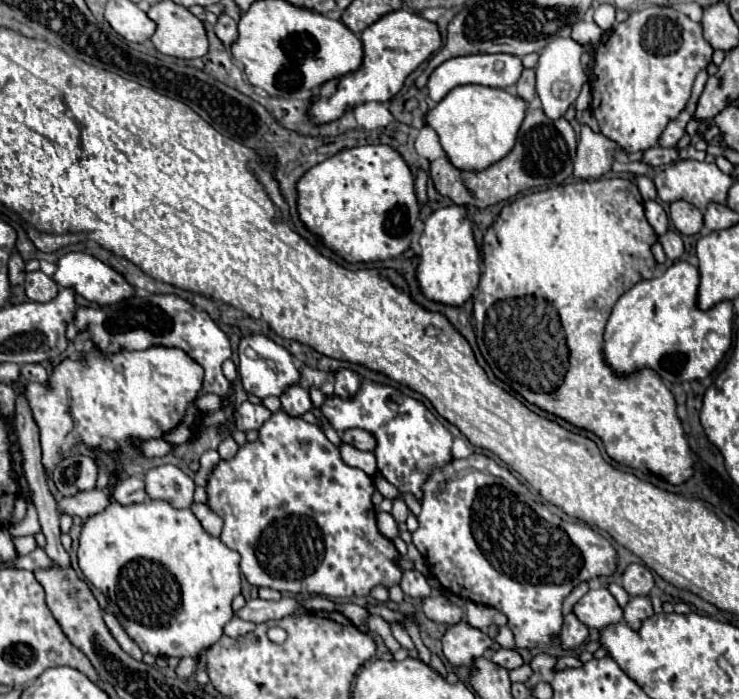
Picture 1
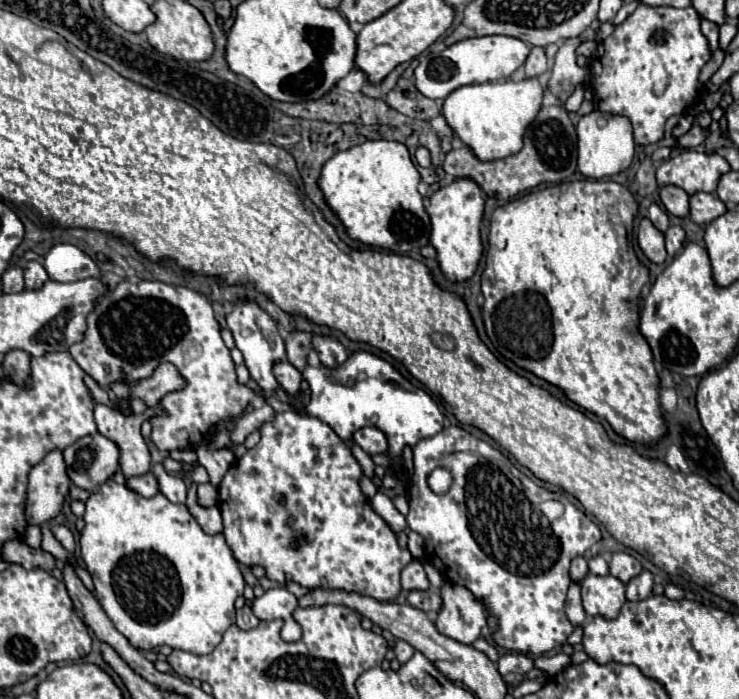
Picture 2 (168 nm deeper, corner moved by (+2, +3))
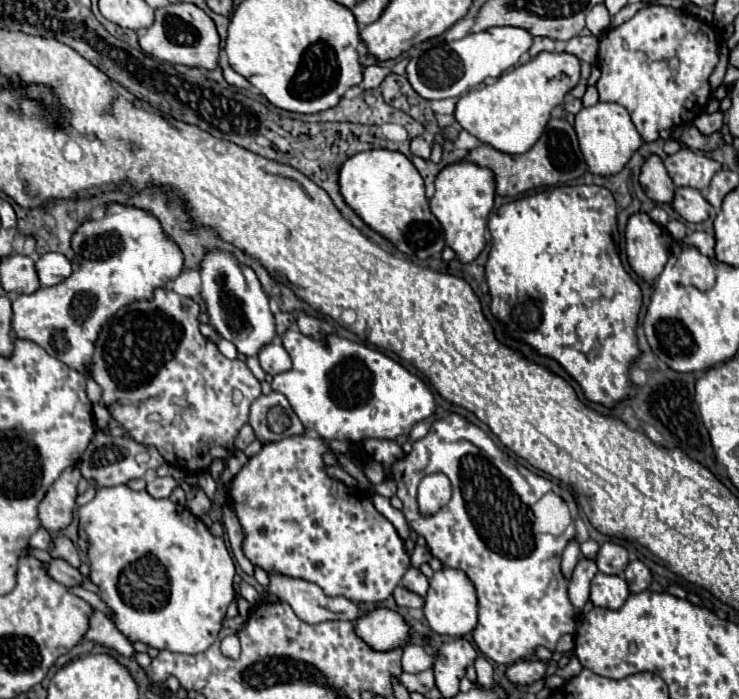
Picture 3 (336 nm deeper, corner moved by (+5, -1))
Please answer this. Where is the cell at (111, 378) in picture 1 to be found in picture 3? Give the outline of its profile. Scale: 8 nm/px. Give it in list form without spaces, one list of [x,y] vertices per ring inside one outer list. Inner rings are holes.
[[[67,467],[59,479],[49,487],[45,499],[39,503],[37,515],[41,525],[49,533],[57,533],[71,523],[75,497],[77,497],[77,483],[81,473],[77,467]]]

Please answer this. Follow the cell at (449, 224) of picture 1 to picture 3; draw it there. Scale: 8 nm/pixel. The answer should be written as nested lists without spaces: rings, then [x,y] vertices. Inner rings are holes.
[[[467,161],[453,163],[451,167],[445,167],[437,179],[435,179],[435,195],[429,201],[431,213],[437,217],[437,221],[443,227],[445,243],[451,247],[461,263],[471,263],[479,257],[479,253],[485,247],[485,229],[487,229],[487,217],[493,207],[495,199],[495,181],[493,173],[489,169],[483,169],[479,165],[471,165]]]

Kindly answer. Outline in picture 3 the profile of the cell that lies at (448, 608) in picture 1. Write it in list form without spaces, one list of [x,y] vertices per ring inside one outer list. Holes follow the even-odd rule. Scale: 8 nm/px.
[[[397,587],[397,589],[393,591],[393,597],[395,597],[395,601],[397,601],[399,607],[423,609],[423,605],[425,605],[425,599],[423,599],[423,597],[419,597],[417,593],[413,593],[413,591],[409,591],[409,589],[403,589],[403,587]]]

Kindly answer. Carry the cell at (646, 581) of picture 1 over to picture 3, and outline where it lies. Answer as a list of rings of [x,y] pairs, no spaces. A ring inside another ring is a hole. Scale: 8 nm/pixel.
[[[603,543],[597,553],[597,567],[605,575],[623,575],[623,569],[629,565],[627,549],[615,543]]]

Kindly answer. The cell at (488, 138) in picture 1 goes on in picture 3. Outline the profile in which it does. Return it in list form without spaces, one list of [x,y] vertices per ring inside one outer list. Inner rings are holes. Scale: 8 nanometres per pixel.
[[[539,53],[527,65],[519,65],[513,71],[503,73],[495,83],[459,97],[455,105],[455,121],[481,143],[487,143],[507,155],[519,155],[531,149],[531,145],[541,137],[551,109],[565,99],[577,81],[577,57],[569,53]]]

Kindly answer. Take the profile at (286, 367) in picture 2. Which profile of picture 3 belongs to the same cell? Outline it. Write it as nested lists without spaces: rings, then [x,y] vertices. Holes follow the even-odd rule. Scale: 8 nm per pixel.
[[[281,341],[265,345],[259,351],[259,363],[261,363],[263,371],[269,373],[269,375],[279,375],[279,373],[285,373],[285,371],[291,369],[289,353],[283,349]]]

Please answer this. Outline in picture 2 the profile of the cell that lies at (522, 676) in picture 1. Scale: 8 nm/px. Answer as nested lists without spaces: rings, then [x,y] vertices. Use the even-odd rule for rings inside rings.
[[[559,653],[552,657],[540,656],[534,660],[534,667],[545,671],[550,677],[557,675],[571,664],[571,657]]]

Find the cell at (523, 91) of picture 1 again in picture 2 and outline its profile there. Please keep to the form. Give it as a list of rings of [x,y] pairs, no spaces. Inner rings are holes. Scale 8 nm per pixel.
[[[532,47],[528,59],[526,59],[526,75],[536,77],[546,71],[546,53],[544,47]]]

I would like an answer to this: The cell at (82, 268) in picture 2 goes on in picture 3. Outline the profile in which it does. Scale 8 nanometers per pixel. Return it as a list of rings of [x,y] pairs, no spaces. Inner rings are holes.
[[[45,253],[37,263],[35,263],[39,281],[43,287],[59,285],[63,279],[71,275],[71,263],[63,253]]]

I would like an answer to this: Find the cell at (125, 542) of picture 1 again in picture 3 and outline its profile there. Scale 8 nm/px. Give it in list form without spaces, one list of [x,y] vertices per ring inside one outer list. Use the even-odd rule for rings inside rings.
[[[117,485],[117,487],[107,487],[107,489],[99,489],[97,495],[93,497],[93,501],[89,501],[87,505],[79,507],[79,537],[85,537],[87,541],[87,557],[89,557],[89,567],[91,567],[91,573],[89,573],[89,579],[97,585],[97,595],[105,601],[109,613],[111,613],[111,621],[113,625],[131,641],[141,641],[149,647],[155,647],[155,649],[167,649],[167,651],[175,651],[175,653],[185,653],[185,655],[197,655],[197,653],[203,653],[207,651],[219,631],[221,631],[221,623],[225,619],[225,613],[227,613],[227,607],[231,605],[231,601],[235,599],[235,587],[233,587],[233,577],[235,577],[235,565],[233,565],[233,559],[225,547],[225,541],[221,537],[215,537],[209,533],[207,525],[195,517],[187,507],[183,505],[177,505],[169,499],[153,499],[147,491],[133,491],[129,489],[127,485]]]

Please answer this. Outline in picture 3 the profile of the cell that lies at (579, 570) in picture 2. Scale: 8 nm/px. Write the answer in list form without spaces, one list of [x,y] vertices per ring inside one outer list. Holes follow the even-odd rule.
[[[571,541],[571,543],[567,545],[567,549],[563,551],[563,563],[561,563],[561,571],[563,571],[565,579],[569,579],[569,577],[571,577],[571,573],[573,573],[573,569],[575,569],[575,565],[579,563],[579,559],[581,559],[579,543],[577,543],[577,541]]]

